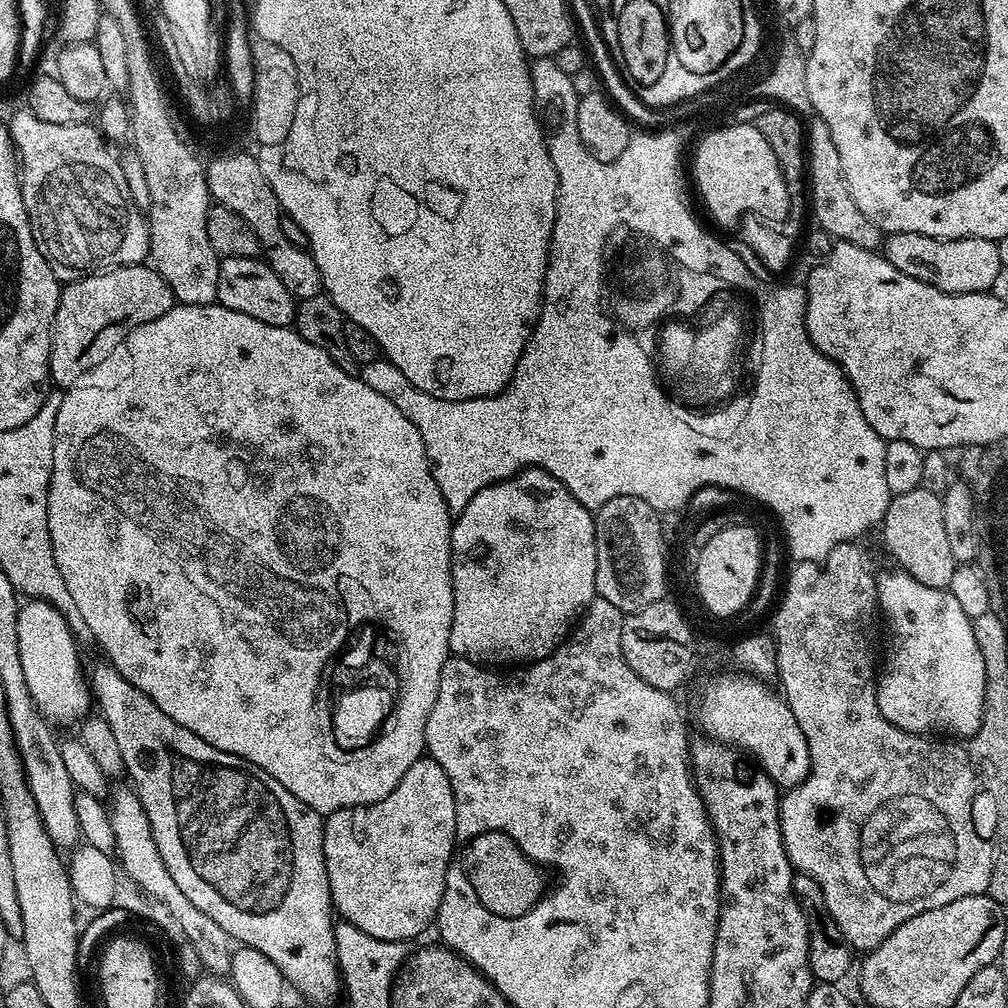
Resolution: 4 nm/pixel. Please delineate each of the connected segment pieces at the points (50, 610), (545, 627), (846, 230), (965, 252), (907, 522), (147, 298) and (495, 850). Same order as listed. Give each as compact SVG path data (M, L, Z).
M29 599L18 614L18 658L22 660L22 674L26 676L26 686L30 690L36 710L45 721L53 720L56 724L72 724L75 720L83 721L89 715L90 684L86 672L80 669L80 652L76 638L60 613L52 603L45 600Z
M525 468L508 480L498 480L486 486L470 498L470 502L455 517L452 525L452 585L454 586L454 622L450 630L450 652L453 656L461 656L467 660L475 660L481 666L527 666L537 660L545 660L556 651L571 633L578 617L587 608L591 600L597 599L596 571L598 570L598 554L596 553L596 521L593 513L558 478L540 468Z
M819 118L813 119L813 124L809 123L806 128L806 176L810 181L810 212L816 220L821 229L827 232L832 237L833 241L845 240L854 246L862 246L863 248L870 248L873 250L879 249L882 244L882 230L870 218L866 218L866 214L862 214L862 210L858 210L858 206L854 206L854 198L850 198L850 190L846 186L846 178L842 174L842 158L838 158L838 146L834 146L834 134L830 134L830 126L826 126L826 122Z
M893 232L883 241L882 254L902 274L918 278L939 292L950 294L974 294L988 292L1000 276L1000 247L995 240L986 238L958 238L957 240L939 240L926 234Z
M922 487L910 490L910 494L892 496L882 521L884 544L903 571L909 572L924 586L948 588L958 567L954 554L950 554L950 542L946 538L946 522L942 518L943 499Z
M147 263L126 264L122 268L110 268L81 275L80 279L65 283L60 289L60 301L56 317L52 323L52 353L48 363L48 375L57 389L67 390L80 379L95 373L101 367L104 357L128 334L146 322L154 322L154 318L162 318L162 314L174 307L170 286L156 273L155 268Z
M498 830L472 835L456 834L456 851L452 854L448 869L460 872L476 903L486 912L494 912L498 916L516 916L524 912L524 908L528 908L532 900L540 896L540 888L550 888L550 884L542 882L550 882L552 876L546 868L534 870L532 864L518 854L514 837Z

